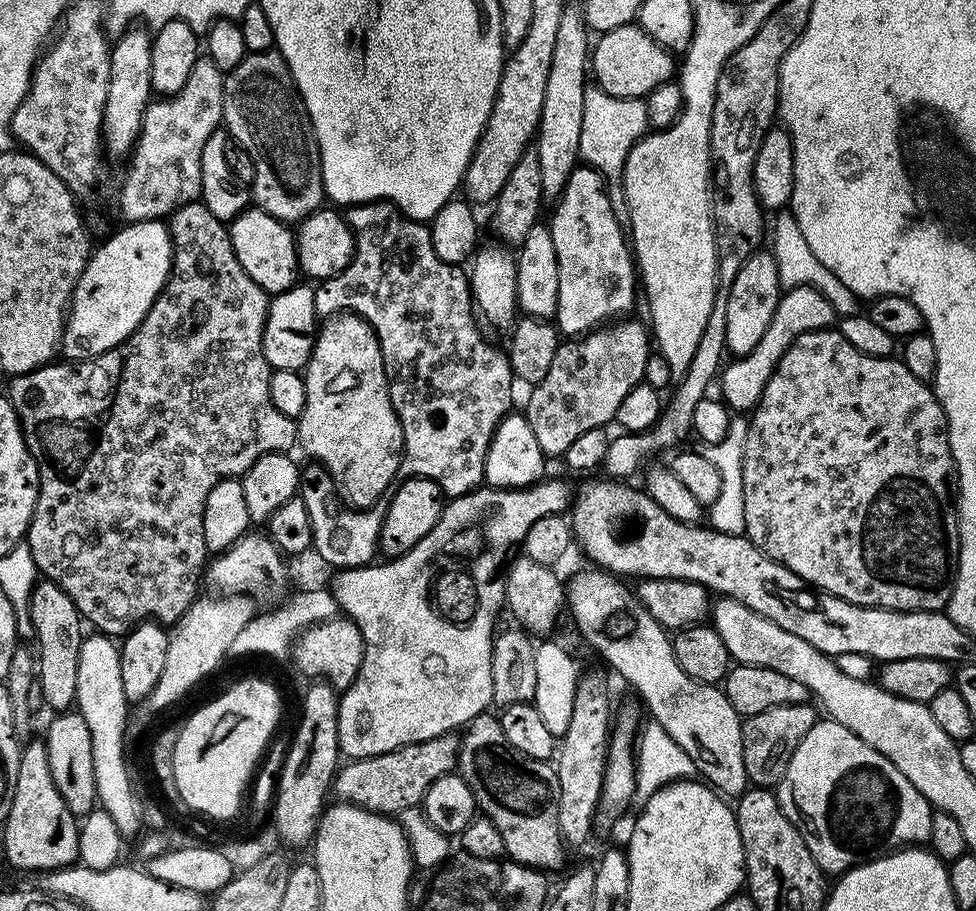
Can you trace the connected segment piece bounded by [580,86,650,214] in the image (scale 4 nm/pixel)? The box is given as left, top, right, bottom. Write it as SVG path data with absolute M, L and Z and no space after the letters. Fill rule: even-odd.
M595 86L585 87L584 113L582 114L582 142L580 143L580 160L589 168L604 175L608 183L608 197L612 209L617 214L625 211L624 163L630 150L649 131L650 125L644 100L627 100L614 98Z

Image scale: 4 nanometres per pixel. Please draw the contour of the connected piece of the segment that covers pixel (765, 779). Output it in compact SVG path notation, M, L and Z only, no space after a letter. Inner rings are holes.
M811 703L774 706L743 721L742 762L746 762L746 774L753 785L761 788L779 785L786 766L790 766L790 758L794 758L794 750L798 750L798 742L816 725L818 713L812 707Z

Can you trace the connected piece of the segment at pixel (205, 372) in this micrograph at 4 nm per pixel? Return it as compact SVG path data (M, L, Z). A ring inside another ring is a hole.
M193 202L193 203L191 203L191 204L184 204L184 205L182 205L182 206L181 206L181 207L180 207L180 208L177 208L177 209L176 209L176 211L175 211L175 212L173 212L173 213L172 213L172 215L171 215L171 217L170 217L170 219L169 219L169 220L168 220L168 221L167 221L167 225L168 225L168 232L169 232L169 233L170 233L170 235L171 235L171 236L172 236L172 272L171 272L171 274L169 274L169 275L168 275L168 280L167 280L167 282L165 282L165 284L164 284L164 291L163 291L163 292L160 292L160 293L159 293L159 294L158 294L158 298L157 298L157 299L156 299L156 301L155 301L155 302L154 302L154 306L150 306L150 310L149 310L149 311L148 311L148 313L147 313L147 314L146 314L146 318L142 318L142 322L141 322L141 323L140 323L140 324L139 324L139 326L137 326L137 328L135 328L135 329L134 329L134 331L132 331L132 333L131 333L131 334L129 334L129 336L128 336L128 337L127 337L127 338L126 338L126 339L125 339L125 340L123 340L123 342L121 342L121 343L120 343L120 345L119 345L119 346L118 346L118 347L117 347L117 348L111 348L111 349L110 349L110 350L106 350L106 351L105 351L105 352L103 352L103 353L102 353L102 354L98 354L98 355L97 355L97 356L92 356L92 357L91 357L91 358L89 358L89 359L88 359L88 360L77 360L77 361L75 361L75 362L53 362L53 363L51 363L51 364L46 364L46 365L44 365L44 367L42 367L42 368L36 368L36 369L35 369L35 370L33 370L33 372L28 372L28 373L26 373L26 375L25 375L25 376L14 376L14 377L11 377L11 380L10 380L10 383L12 383L12 385L10 385L10 386L9 386L9 388L8 388L8 389L6 389L6 395L7 395L7 397L8 397L8 399L9 399L9 400L11 400L11 402L12 402L12 405L13 405L13 406L14 406L14 410L15 410L15 411L16 411L16 416L17 416L17 417L18 417L18 419L19 419L19 420L20 420L20 429L21 429L21 430L22 430L22 434L23 434L23 435L24 435L24 441L25 441L25 442L26 442L26 446L27 446L27 447L28 447L28 449L29 449L29 450L30 450L30 454L31 454L31 455L32 455L32 457L33 457L33 458L34 458L34 462L35 462L35 463L36 463L36 465L37 465L37 466L38 466L38 478L39 478L39 479L40 479L40 489L39 489L39 490L38 490L38 502L37 502L37 503L36 503L36 505L35 505L35 506L34 506L34 514L33 514L33 515L32 515L32 517L31 517L31 518L30 518L30 526L29 526L29 527L28 527L28 534L27 534L27 537L26 537L26 542L27 542L27 543L28 543L28 545L29 545L29 546L30 546L30 554L34 554L34 562L35 562L35 563L36 563L36 571L37 571L37 573L39 573L39 575L40 575L40 576L41 576L41 577L43 577L43 579L45 579L45 580L52 580L52 581L53 581L53 582L54 582L54 583L56 583L56 584L57 584L57 585L58 585L58 587L59 587L59 588L61 588L61 589L62 589L62 590L66 590L66 594L67 594L67 595L68 595L68 597L69 597L69 598L70 598L70 599L71 599L71 600L72 600L72 601L73 601L73 602L74 602L74 606L75 606L75 607L76 607L76 609L77 609L77 610L79 610L79 611L80 611L80 615L81 615L81 617L83 617L83 619L84 619L84 620L85 620L85 621L87 621L87 623L88 623L88 620L89 620L89 622L90 622L90 623L92 623L92 624L93 624L93 626L94 626L94 627L96 627L96 628L93 628L93 629L95 629L95 631L96 631L96 632L97 632L97 633L100 633L100 634L103 634L103 635L105 635L105 636L107 636L107 637L109 637L109 638L120 638L120 637L123 637L123 636L124 636L124 635L125 635L125 634L127 634L127 633L129 633L129 632L131 632L131 631L132 631L132 629L133 629L133 628L135 628L135 627L136 627L136 625L137 625L137 624L142 624L142 623L144 623L144 621L146 621L146 620L151 620L151 619L153 619L153 620L155 620L155 621L156 621L156 623L158 623L158 624L163 624L163 625L165 625L165 626L171 626L171 625L173 625L173 624L176 624L176 623L177 623L177 622L178 622L178 618L182 618L182 614L186 614L186 610L187 610L187 609L188 609L188 607L189 607L189 606L190 606L190 605L192 605L192 603L193 603L193 602L195 602L195 600L197 600L197 598L198 598L198 593L199 593L199 592L200 592L200 591L201 591L201 589L200 589L200 590L199 590L199 588L200 588L200 580L201 580L201 584L202 584L202 577L203 577L203 576L204 576L204 575L205 575L205 572L206 572L206 565L207 565L207 564L208 564L208 563L209 563L209 560L210 560L210 553L209 553L209 550L208 550L208 547L207 547L207 546L206 546L206 538L205 538L205 537L204 537L204 507L205 507L205 506L206 506L206 498L207 498L207 497L208 497L208 495L209 495L209 494L210 494L210 490L214 490L214 486L218 486L218 482L222 482L222 481L223 481L223 480L230 480L230 479L233 479L233 478L240 478L240 477L243 477L243 474L244 474L244 472L245 472L245 471L246 471L246 470L250 470L250 466L254 466L254 462L255 462L255 461L256 461L256 460L257 460L257 459L258 459L258 458L262 458L262 454L270 454L270 453L271 453L271 452L286 452L286 453L291 453L291 452L292 452L292 451L293 451L293 449L295 449L295 448L296 448L296 447L297 447L297 444L298 444L298 441L297 441L297 439L296 439L296 425L297 425L297 421L296 421L296 420L295 420L295 419L293 419L293 417L290 417L290 416L287 416L287 415L286 415L286 414L282 414L282 413L281 413L281 412L280 412L280 411L279 411L279 410L278 410L278 406L274 406L274 402L273 402L273 401L272 401L272 399L271 399L271 398L270 398L270 378L271 378L271 377L272 377L272 374L273 374L273 371L274 371L274 369L272 369L272 368L271 368L271 367L270 367L270 366L269 366L269 365L268 365L268 363L267 363L267 362L266 362L266 354L265 354L265 353L264 353L264 351L263 351L263 350L262 350L262 334L263 334L263 333L264 333L264 323L265 323L265 322L266 322L266 318L267 318L267 317L268 317L268 302L269 302L269 299L270 299L270 296L269 296L269 293L266 293L266 292L264 292L264 291L263 291L263 290L262 290L262 289L261 289L261 288L260 288L260 287L259 287L259 286L258 286L258 282L254 282L254 278L250 278L250 274L246 274L246 270L242 270L242 262L238 262L238 258L237 258L237 257L236 257L236 255L235 255L235 254L234 254L234 246L233 246L233 245L232 245L232 237L231 237L231 235L230 235L230 232L229 232L229 229L228 229L228 228L227 228L227 227L226 227L226 224L225 224L225 221L222 221L222 220L219 220L219 219L218 219L218 218L214 218L214 214L210 214L210 210L209 210L209 209L208 209L208 207L206 207L206 206L205 206L205 204L204 204L204 203L203 203L203 202Z

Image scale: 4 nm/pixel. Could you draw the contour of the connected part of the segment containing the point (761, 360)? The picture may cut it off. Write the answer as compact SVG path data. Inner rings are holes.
M810 286L787 289L780 297L778 306L774 310L774 318L770 322L766 334L762 334L762 342L758 342L758 346L754 346L754 350L750 350L750 354L733 359L731 361L733 364L725 363L723 365L718 376L718 388L720 384L721 393L719 392L719 395L724 403L728 405L729 409L740 414L755 408L770 374L776 370L777 362L782 358L782 354L786 354L786 350L791 344L802 334L813 332L819 328L833 327L837 320L836 311L818 290L814 290Z

